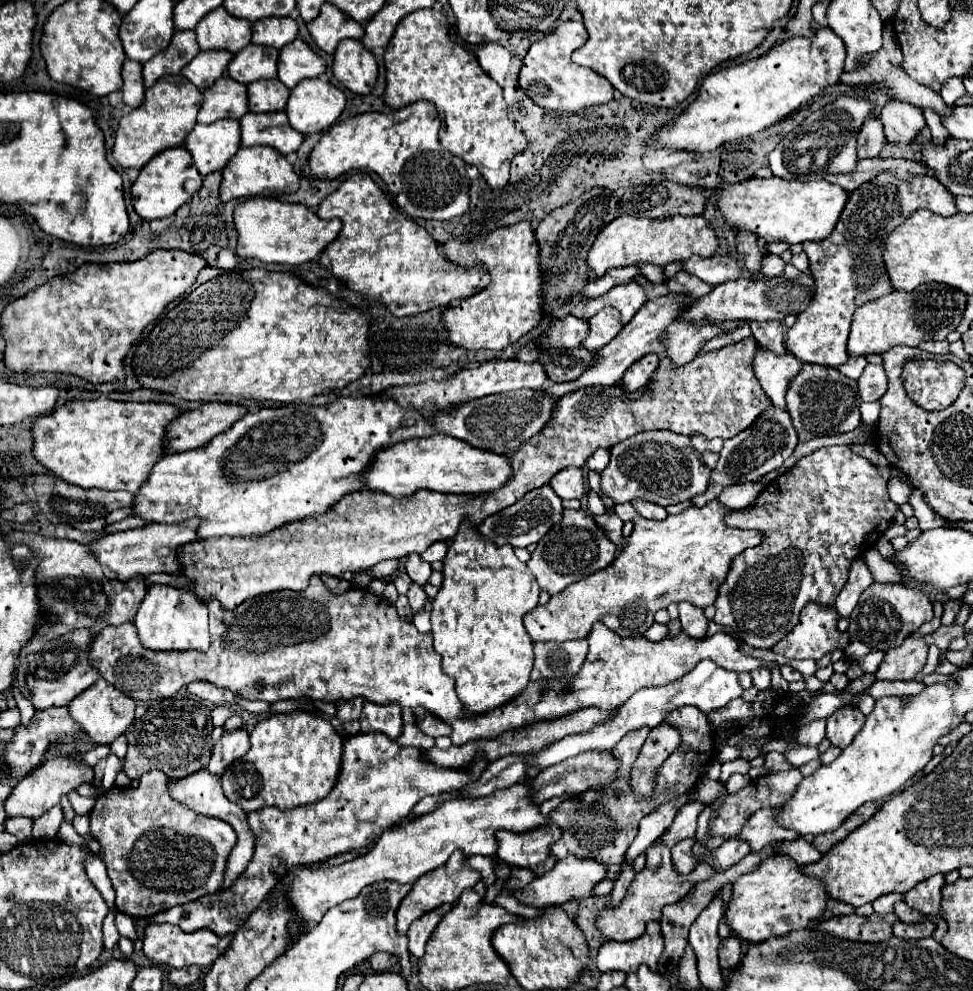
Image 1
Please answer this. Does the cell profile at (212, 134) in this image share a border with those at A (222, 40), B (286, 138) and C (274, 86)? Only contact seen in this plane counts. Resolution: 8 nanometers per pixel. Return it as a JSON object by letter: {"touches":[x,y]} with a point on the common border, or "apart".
{"A":"apart","B":{"touches":[240,133]},"C":"apart"}

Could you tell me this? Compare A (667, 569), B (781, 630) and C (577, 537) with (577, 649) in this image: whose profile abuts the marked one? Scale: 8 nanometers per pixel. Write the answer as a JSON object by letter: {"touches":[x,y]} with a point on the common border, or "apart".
{"A":{"touches":[559,642]},"B":"apart","C":"apart"}

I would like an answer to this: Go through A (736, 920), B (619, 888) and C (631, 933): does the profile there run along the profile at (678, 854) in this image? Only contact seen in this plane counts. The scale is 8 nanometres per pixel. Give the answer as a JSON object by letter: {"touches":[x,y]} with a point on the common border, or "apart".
{"A":"apart","B":"apart","C":{"touches":[675,866]}}

